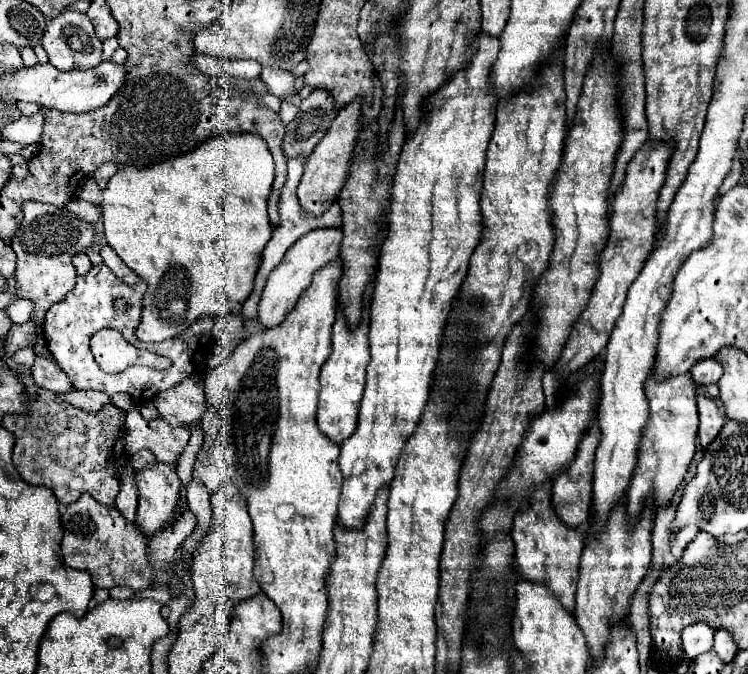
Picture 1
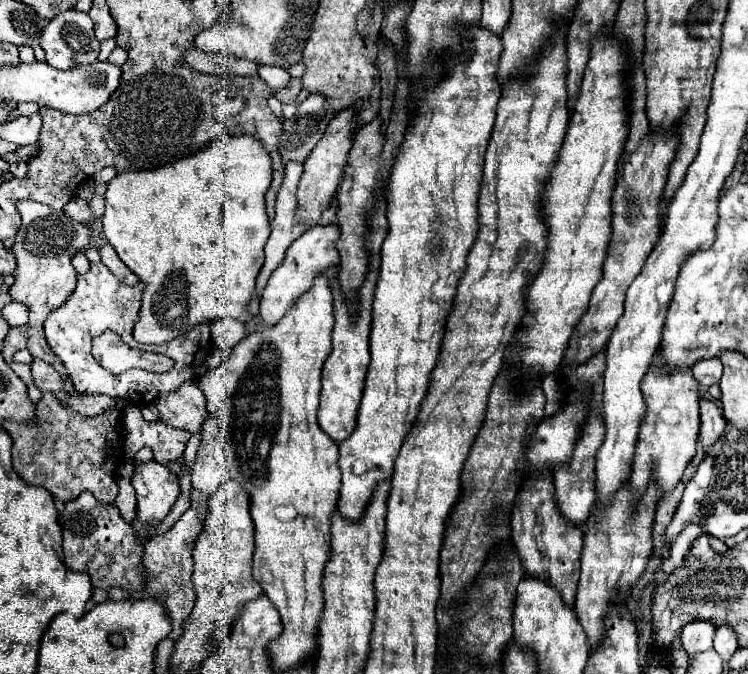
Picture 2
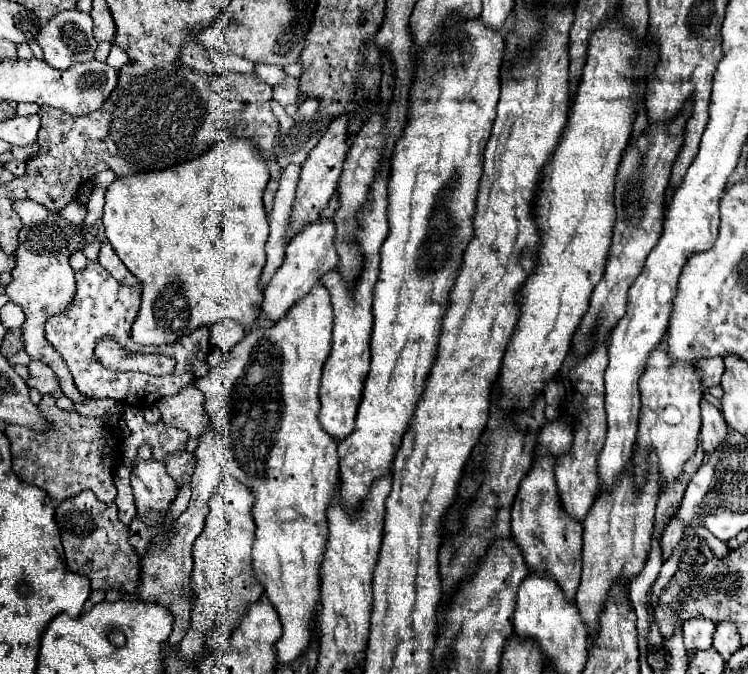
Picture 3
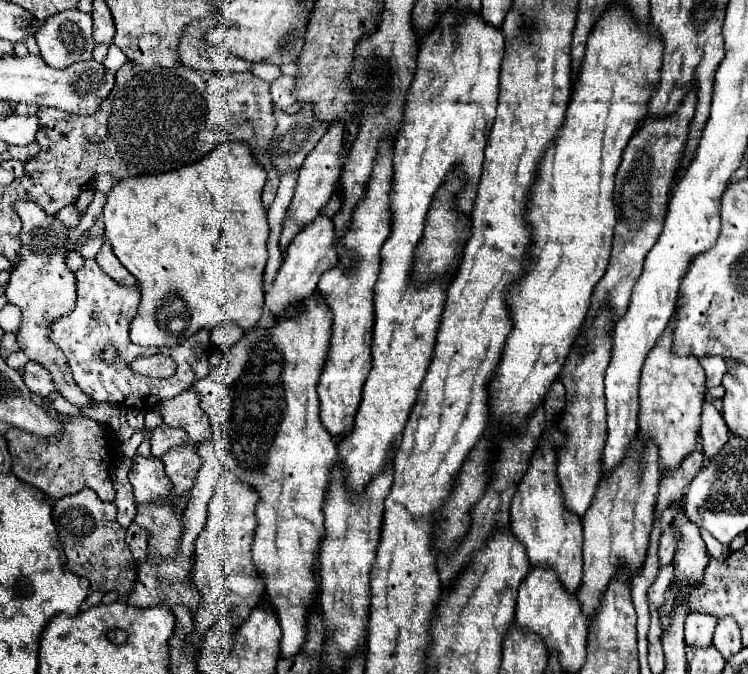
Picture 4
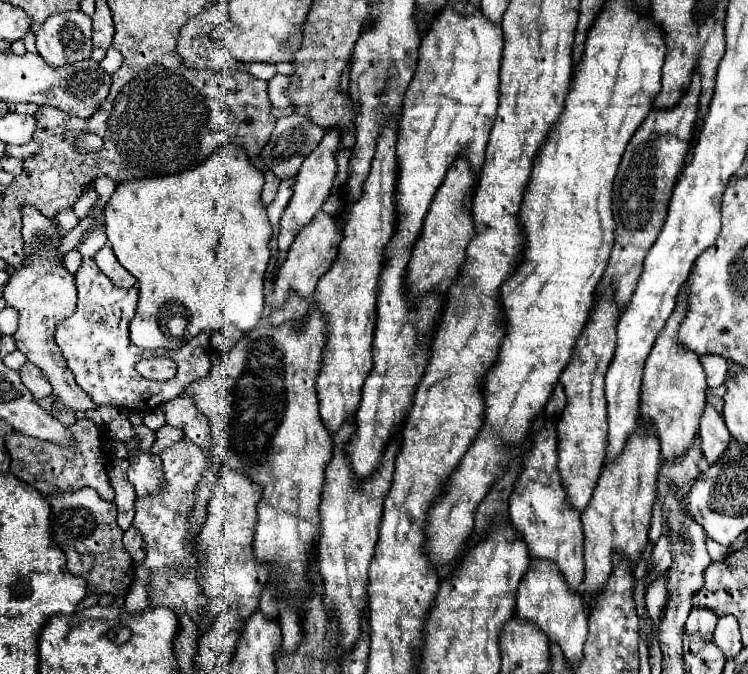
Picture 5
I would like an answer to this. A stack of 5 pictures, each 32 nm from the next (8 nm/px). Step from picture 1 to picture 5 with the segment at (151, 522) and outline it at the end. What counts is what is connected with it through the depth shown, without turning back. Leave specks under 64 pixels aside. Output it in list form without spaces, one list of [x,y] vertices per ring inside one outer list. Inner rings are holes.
[[[138,446],[130,452],[130,466],[128,466],[128,480],[136,488],[136,496],[148,494],[152,490],[160,490],[160,458],[152,452],[142,452]]]

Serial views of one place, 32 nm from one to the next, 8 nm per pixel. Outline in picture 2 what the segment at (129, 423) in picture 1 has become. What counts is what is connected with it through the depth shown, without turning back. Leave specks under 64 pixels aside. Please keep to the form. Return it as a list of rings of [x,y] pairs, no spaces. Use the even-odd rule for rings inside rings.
[[[128,406],[124,410],[124,452],[128,458],[134,458],[134,454],[142,448],[148,446],[154,452],[154,460],[160,464],[166,464],[170,458],[180,458],[184,454],[184,446],[191,437],[186,430],[172,428],[164,424],[162,420],[158,422],[146,422],[142,418],[140,408]]]

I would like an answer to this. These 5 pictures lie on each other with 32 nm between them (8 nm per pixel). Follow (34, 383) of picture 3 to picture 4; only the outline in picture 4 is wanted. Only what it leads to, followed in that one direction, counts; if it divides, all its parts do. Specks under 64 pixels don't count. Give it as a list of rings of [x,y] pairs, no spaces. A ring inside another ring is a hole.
[[[28,362],[22,372],[22,380],[30,392],[38,394],[40,398],[46,398],[50,392],[54,392],[52,378],[48,378],[48,372],[42,366],[36,366],[36,362]]]

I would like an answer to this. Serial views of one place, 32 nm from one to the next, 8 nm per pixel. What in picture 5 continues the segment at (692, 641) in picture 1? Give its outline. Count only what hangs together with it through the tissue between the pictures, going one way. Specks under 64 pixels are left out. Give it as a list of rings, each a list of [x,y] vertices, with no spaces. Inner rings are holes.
[[[702,606],[700,608],[692,608],[692,612],[690,612],[688,620],[686,620],[686,630],[690,634],[700,632],[704,636],[710,636],[714,632],[716,620],[718,620],[718,616],[710,608],[702,608]]]

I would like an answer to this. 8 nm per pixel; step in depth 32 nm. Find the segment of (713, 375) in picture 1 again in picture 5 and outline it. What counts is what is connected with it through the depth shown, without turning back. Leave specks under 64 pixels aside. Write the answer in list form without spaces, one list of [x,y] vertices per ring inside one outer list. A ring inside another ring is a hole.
[[[704,354],[704,356],[700,356],[700,362],[706,370],[710,388],[720,386],[726,380],[726,376],[728,376],[728,360],[726,358],[720,358],[716,354]]]

